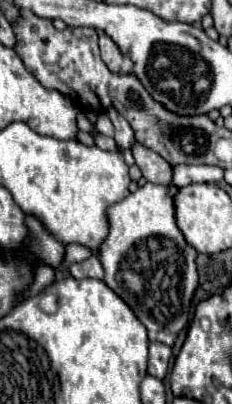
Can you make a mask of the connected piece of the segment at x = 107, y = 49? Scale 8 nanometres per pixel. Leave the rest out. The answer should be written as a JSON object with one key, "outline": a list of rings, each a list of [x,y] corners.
{"outline":[[[107,34],[99,36],[99,48],[101,48],[101,58],[111,72],[115,72],[115,74],[133,72],[133,62],[121,54],[121,50],[115,46],[115,42]]]}

